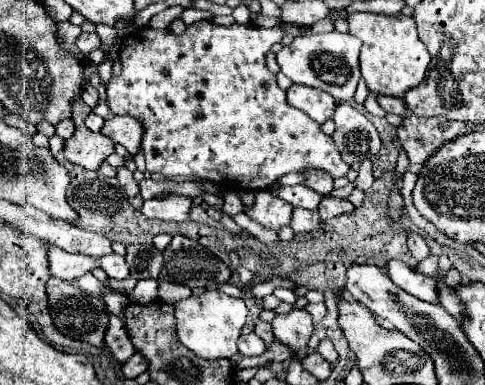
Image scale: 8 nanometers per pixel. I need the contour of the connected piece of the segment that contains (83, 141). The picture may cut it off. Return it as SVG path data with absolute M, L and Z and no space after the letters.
M81 97L74 100L74 109L72 109L72 120L76 125L74 135L66 141L64 147L64 157L74 163L80 165L84 169L98 169L102 165L102 161L106 161L108 155L114 153L114 143L110 137L102 135L102 133L92 133L86 131L84 119L90 114L90 107L82 101Z

